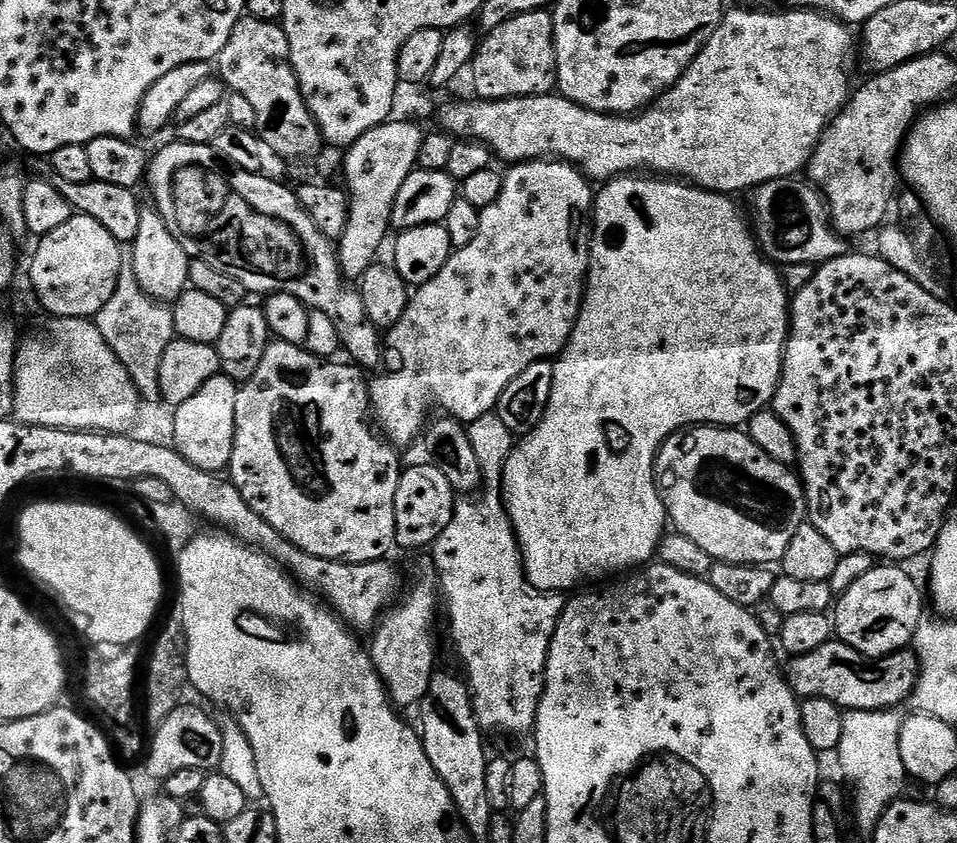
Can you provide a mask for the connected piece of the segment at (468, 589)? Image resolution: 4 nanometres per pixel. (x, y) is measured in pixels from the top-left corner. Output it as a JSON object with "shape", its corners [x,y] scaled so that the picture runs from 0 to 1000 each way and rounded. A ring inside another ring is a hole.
{"shape":[[[517,488],[504,491],[504,496],[492,499],[488,504],[491,524],[494,526],[495,535],[499,541],[499,548],[505,555],[505,578],[511,579],[512,582],[507,586],[506,593],[493,593],[497,591],[481,591],[478,592],[476,604],[470,614],[470,624],[466,624],[466,629],[462,629],[462,633],[455,641],[449,651],[449,658],[454,665],[454,673],[458,684],[459,696],[462,699],[462,707],[468,711],[468,735],[472,739],[472,759],[476,763],[476,773],[481,777],[481,783],[485,786],[485,792],[489,796],[487,801],[488,810],[491,813],[493,822],[493,840],[497,845],[497,855],[502,858],[503,865],[507,870],[513,868],[552,868],[555,870],[560,861],[560,848],[562,847],[562,837],[564,829],[568,822],[568,801],[573,794],[573,772],[575,771],[575,762],[579,757],[579,747],[585,737],[585,730],[589,727],[591,715],[590,708],[585,705],[574,705],[564,702],[557,693],[552,690],[552,682],[548,679],[548,664],[543,661],[543,644],[539,641],[538,624],[535,622],[534,613],[531,612],[531,604],[524,588],[525,566],[527,554],[531,547],[531,541],[535,537],[537,530],[537,518],[535,511],[529,505],[529,501],[525,501],[525,496],[519,493]]]}

